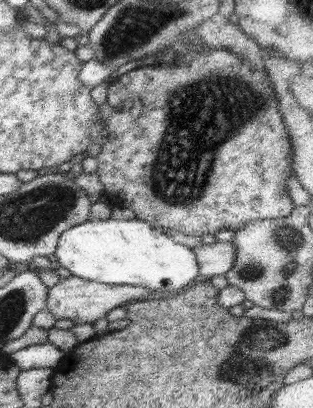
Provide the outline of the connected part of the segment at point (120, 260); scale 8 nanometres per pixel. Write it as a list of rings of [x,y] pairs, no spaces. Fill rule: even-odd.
[[[136,218],[133,219],[92,219],[75,224],[64,230],[56,240],[54,258],[58,266],[66,269],[71,276],[84,281],[96,282],[108,286],[137,286],[153,290],[157,296],[170,296],[184,290],[186,286],[198,281],[198,265],[192,250],[176,244],[163,228]]]

